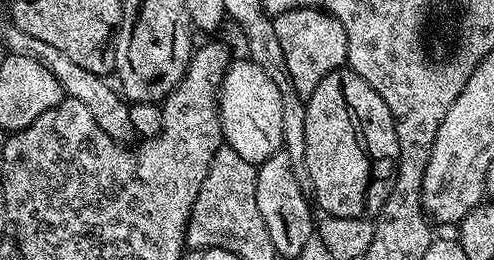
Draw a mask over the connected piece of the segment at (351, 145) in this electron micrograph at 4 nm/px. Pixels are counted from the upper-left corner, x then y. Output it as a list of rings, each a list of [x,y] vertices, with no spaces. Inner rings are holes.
[[[349,66],[337,67],[328,73],[328,77],[324,77],[324,81],[320,81],[320,85],[316,85],[316,89],[312,89],[312,97],[305,100],[302,151],[306,154],[306,171],[310,174],[309,190],[319,212],[336,217],[370,219],[377,216],[384,201],[388,201],[388,193],[398,172],[400,145],[396,141],[394,118],[388,110],[381,112],[382,151],[378,147],[365,147],[362,144],[369,141],[370,135],[366,131],[358,135],[350,103],[346,100],[345,83],[360,89],[366,87],[364,77],[351,71]]]

